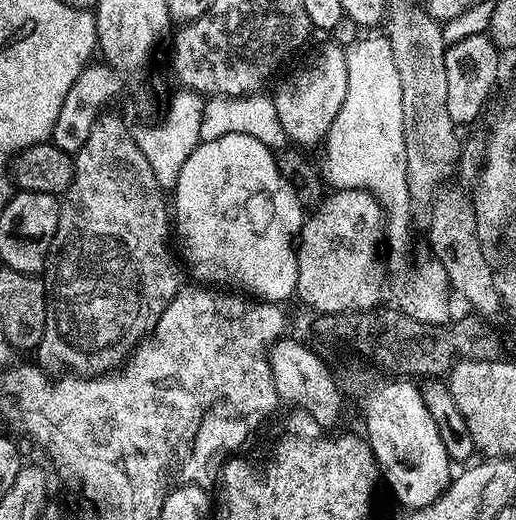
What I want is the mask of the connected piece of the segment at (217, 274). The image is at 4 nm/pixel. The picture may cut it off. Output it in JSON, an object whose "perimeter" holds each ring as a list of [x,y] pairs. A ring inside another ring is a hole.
{"perimeter":[[[231,132],[230,134],[226,134],[222,138],[214,138],[213,140],[205,140],[194,150],[194,154],[190,154],[190,158],[186,158],[186,166],[182,166],[182,170],[178,174],[178,178],[176,179],[176,187],[174,189],[174,195],[176,195],[176,212],[174,208],[174,236],[180,239],[180,252],[179,255],[182,257],[184,255],[183,263],[186,265],[188,263],[188,268],[193,272],[194,275],[197,276],[197,281],[203,282],[208,286],[227,286],[232,290],[243,290],[245,293],[251,294],[253,297],[259,298],[264,302],[284,302],[284,299],[287,298],[288,295],[292,296],[294,292],[294,237],[299,233],[301,229],[302,223],[302,214],[300,216],[300,212],[302,213],[302,205],[298,202],[298,198],[294,194],[294,190],[290,186],[290,182],[286,182],[286,178],[282,178],[282,174],[278,170],[278,166],[276,165],[276,158],[273,152],[273,149],[269,147],[269,145],[264,144],[258,138],[250,138],[250,134],[234,134]]]}

